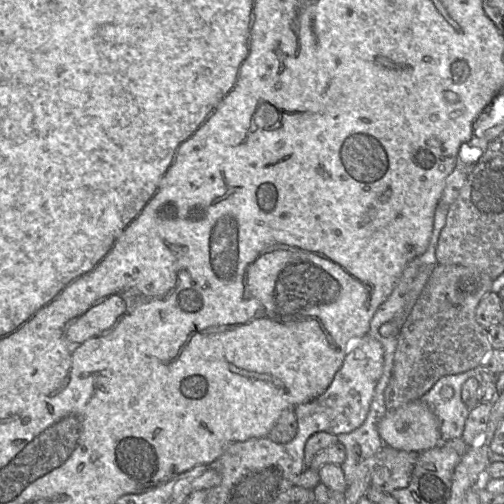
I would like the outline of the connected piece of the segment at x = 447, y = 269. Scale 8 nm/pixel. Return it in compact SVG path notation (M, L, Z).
M440 264L434 267L397 337L392 374L384 391L387 411L420 399L441 377L463 373L483 363L493 348L488 330L476 321L475 312L481 299L491 291L492 284L491 277L475 267Z

